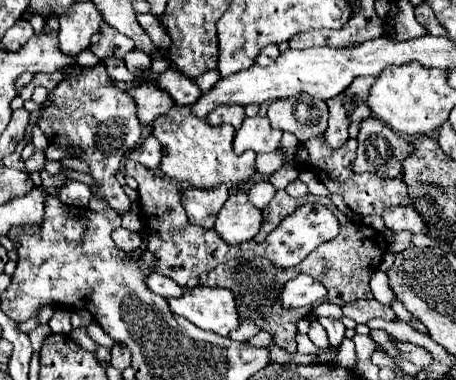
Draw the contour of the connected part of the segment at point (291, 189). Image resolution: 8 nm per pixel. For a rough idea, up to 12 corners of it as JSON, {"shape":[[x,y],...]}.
{"shape":[[302,180],[286,186],[286,194],[292,198],[304,198],[308,188]]}

